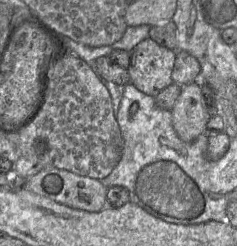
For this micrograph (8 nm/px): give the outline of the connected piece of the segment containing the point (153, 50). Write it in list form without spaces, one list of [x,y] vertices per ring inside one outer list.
[[[150,37],[146,38],[130,52],[130,66],[128,68],[130,83],[139,91],[155,98],[161,90],[173,83],[172,71],[175,58],[175,51],[159,45]]]

